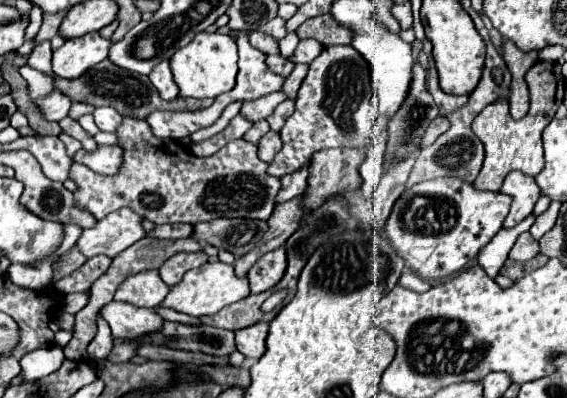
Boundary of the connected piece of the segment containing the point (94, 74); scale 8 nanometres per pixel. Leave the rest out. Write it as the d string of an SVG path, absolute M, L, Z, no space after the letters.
M104 59L96 67L88 69L80 79L66 81L66 79L56 77L56 87L58 87L60 93L68 95L72 101L90 103L94 107L110 105L116 111L120 111L122 117L126 117L126 115L128 117L148 117L156 109L164 109L164 111L186 111L188 109L188 111L192 111L192 109L210 107L214 103L214 99L184 99L184 97L178 97L174 101L164 101L164 99L160 99L156 87L152 87L148 75L140 75L140 73L120 69L110 59Z

